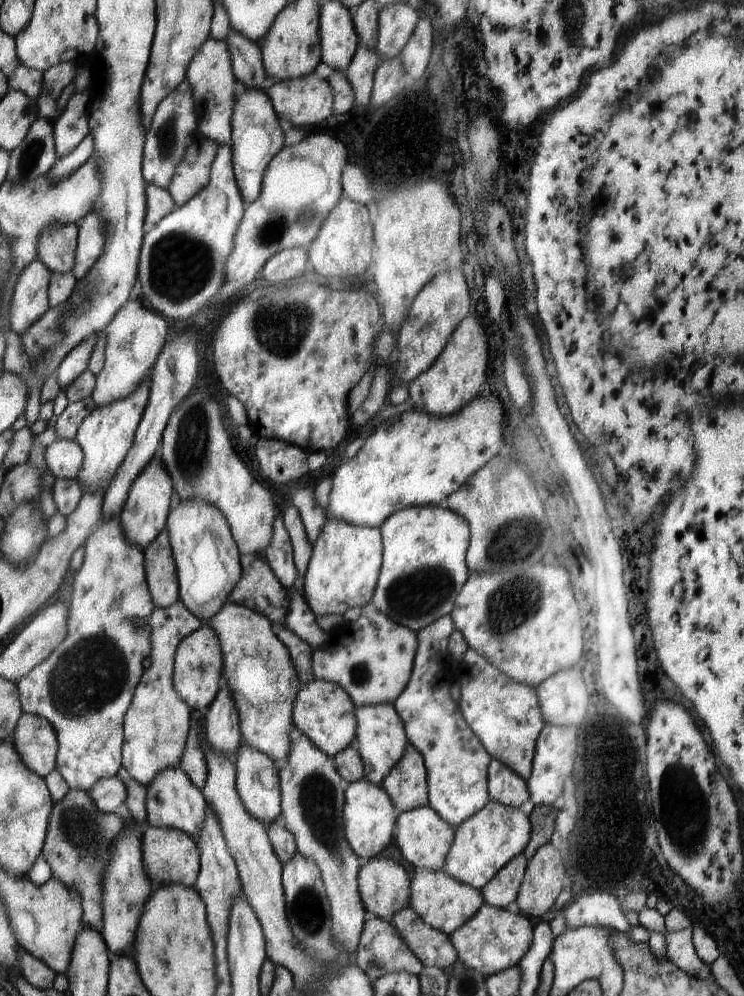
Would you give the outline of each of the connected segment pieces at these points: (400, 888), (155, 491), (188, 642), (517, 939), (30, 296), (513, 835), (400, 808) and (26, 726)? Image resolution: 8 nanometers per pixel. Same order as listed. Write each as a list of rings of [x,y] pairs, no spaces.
[[[380,856],[371,858],[359,872],[359,893],[366,912],[389,923],[396,913],[411,906],[410,885],[402,865]]]
[[[156,454],[148,462],[146,469],[136,478],[134,485],[131,486],[128,491],[127,502],[119,514],[124,534],[142,550],[145,550],[158,534],[166,528],[172,493],[173,486],[169,474],[164,468],[160,454]]]
[[[208,624],[190,633],[175,652],[173,662],[173,685],[175,691],[192,710],[203,712],[216,698],[222,685],[223,652],[216,631]]]
[[[484,903],[471,919],[449,934],[449,939],[457,950],[459,962],[487,978],[519,964],[532,944],[533,927],[529,917],[515,908],[501,909]]]
[[[38,259],[20,273],[11,302],[12,331],[26,332],[51,308],[51,273],[51,269]]]
[[[490,799],[484,808],[455,828],[455,837],[442,869],[458,882],[480,891],[508,861],[524,852],[530,842],[531,828],[529,816],[521,807],[509,807]]]
[[[408,742],[403,757],[392,767],[380,785],[390,797],[397,816],[401,812],[429,804],[424,759],[412,743]]]
[[[23,713],[11,740],[27,767],[45,780],[48,774],[57,769],[59,739],[48,719]]]

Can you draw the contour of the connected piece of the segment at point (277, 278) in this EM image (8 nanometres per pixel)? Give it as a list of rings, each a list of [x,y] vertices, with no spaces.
[[[302,247],[284,249],[273,254],[262,267],[263,277],[279,285],[292,282],[309,269],[307,251]]]

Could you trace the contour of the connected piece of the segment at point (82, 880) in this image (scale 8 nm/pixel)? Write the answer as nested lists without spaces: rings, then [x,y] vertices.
[[[70,790],[62,801],[54,804],[51,812],[47,844],[44,845],[44,860],[48,862],[52,876],[79,891],[83,902],[83,918],[80,929],[92,927],[101,932],[103,922],[103,880],[105,870],[111,863],[113,847],[121,837],[125,826],[122,817],[105,813],[95,805],[86,791]]]

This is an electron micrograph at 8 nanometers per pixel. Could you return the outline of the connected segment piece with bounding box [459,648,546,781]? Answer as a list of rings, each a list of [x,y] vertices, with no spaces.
[[[469,648],[463,658],[460,666],[464,680],[459,707],[464,720],[492,759],[498,759],[527,781],[533,767],[535,742],[546,723],[539,707],[537,689],[514,682],[473,648]]]

